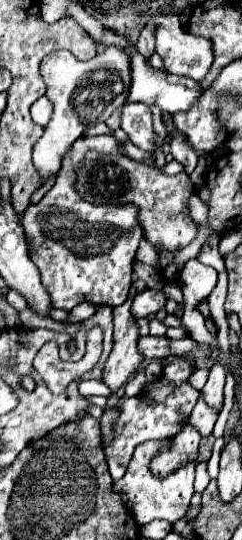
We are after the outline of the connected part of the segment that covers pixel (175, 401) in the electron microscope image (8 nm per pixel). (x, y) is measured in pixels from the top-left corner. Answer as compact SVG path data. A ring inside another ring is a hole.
M172 360L164 366L164 372L162 372L162 378L166 378L168 382L174 382L176 384L176 390L166 396L164 402L160 404L146 404L142 402L138 396L136 398L120 398L116 404L120 406L122 414L120 414L120 420L118 424L114 426L114 440L104 446L104 452L106 452L106 458L108 458L108 466L110 466L110 474L114 480L120 480L126 472L126 466L132 458L132 452L138 444L146 442L148 438L154 440L154 438L172 438L176 436L178 432L178 422L182 420L182 416L190 414L190 410L194 408L200 392L194 390L186 378L194 372L194 366L188 362L188 360Z

